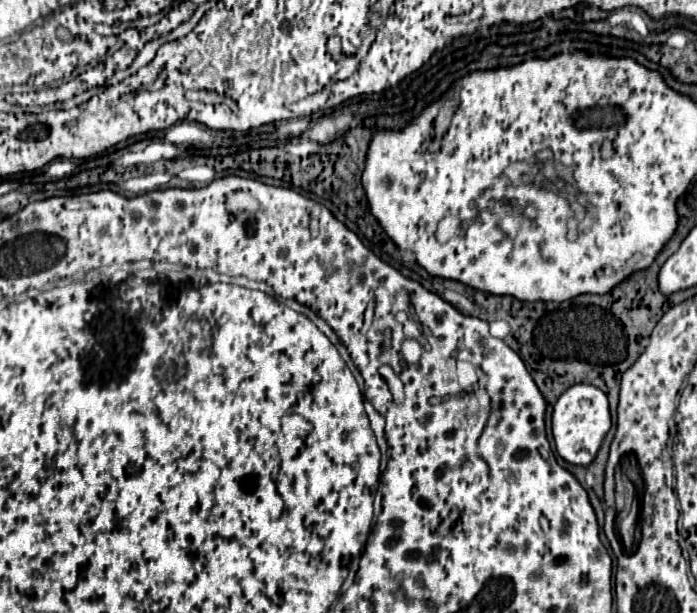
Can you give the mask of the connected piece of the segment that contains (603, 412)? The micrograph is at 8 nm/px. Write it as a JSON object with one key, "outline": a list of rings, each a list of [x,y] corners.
{"outline":[[[575,384],[565,390],[553,408],[553,438],[557,454],[575,466],[589,466],[611,428],[609,402],[603,390],[591,384]]]}

